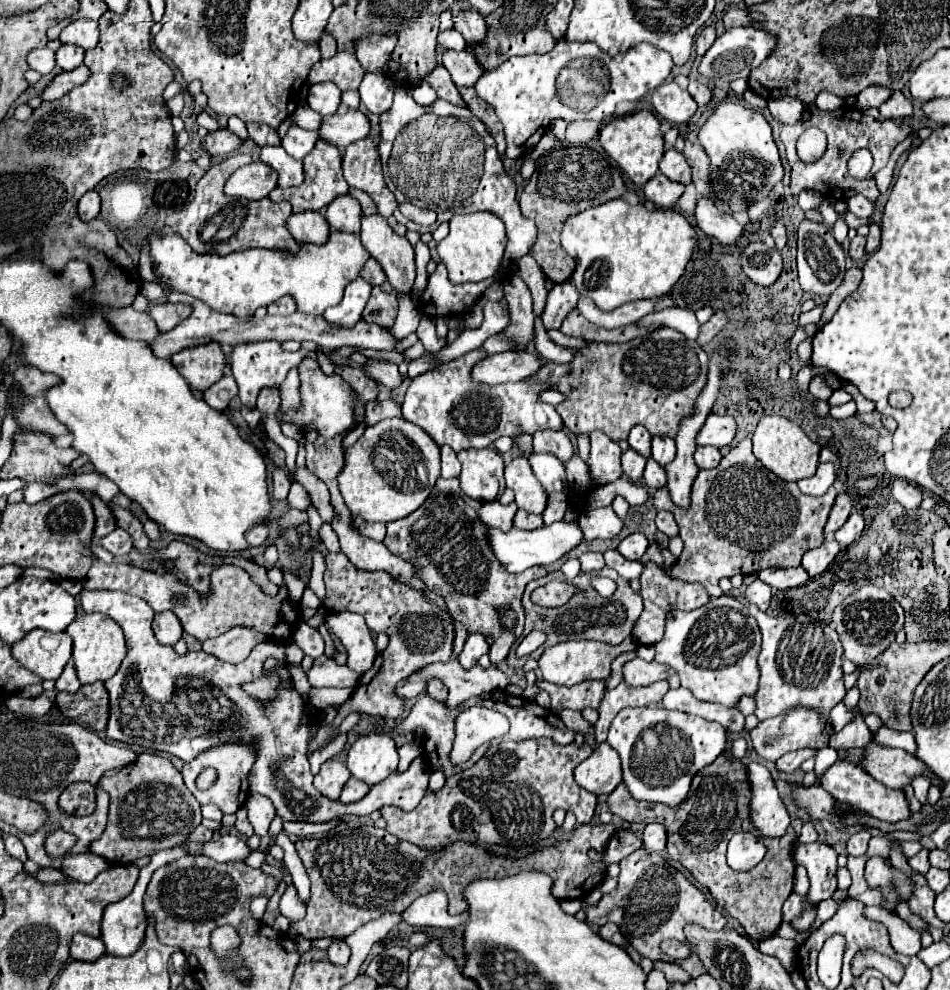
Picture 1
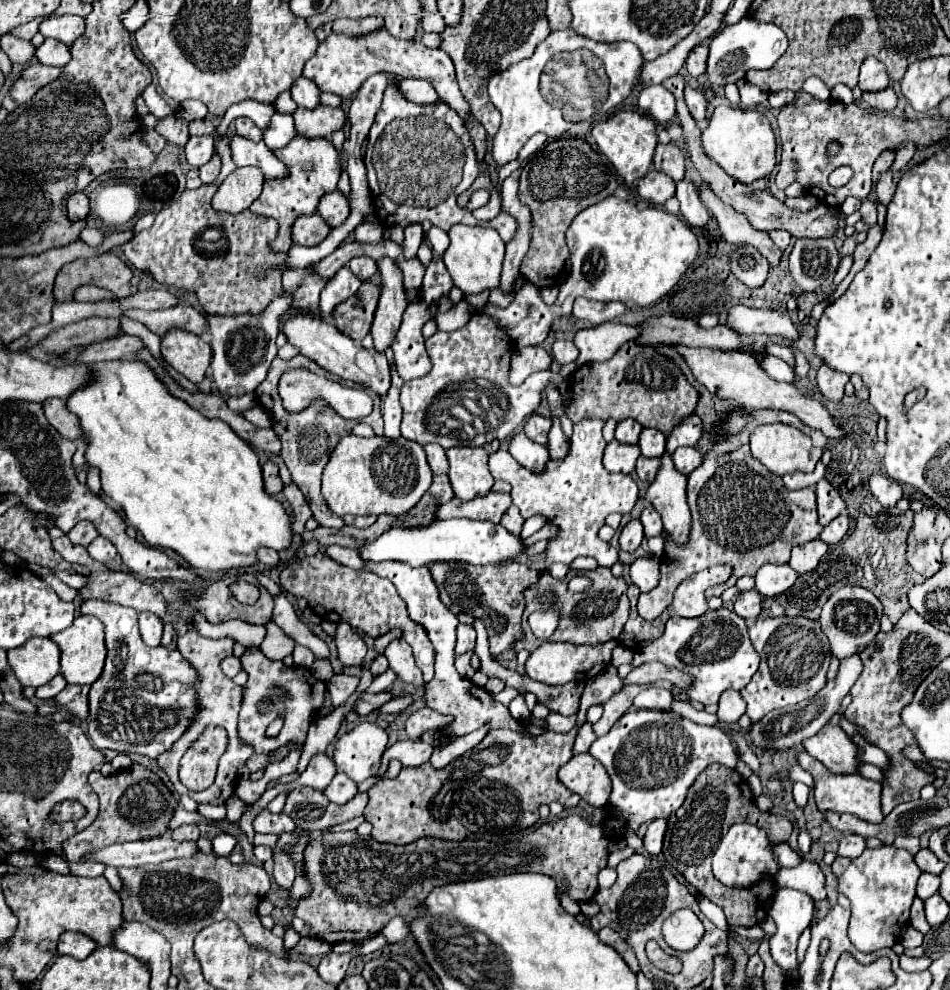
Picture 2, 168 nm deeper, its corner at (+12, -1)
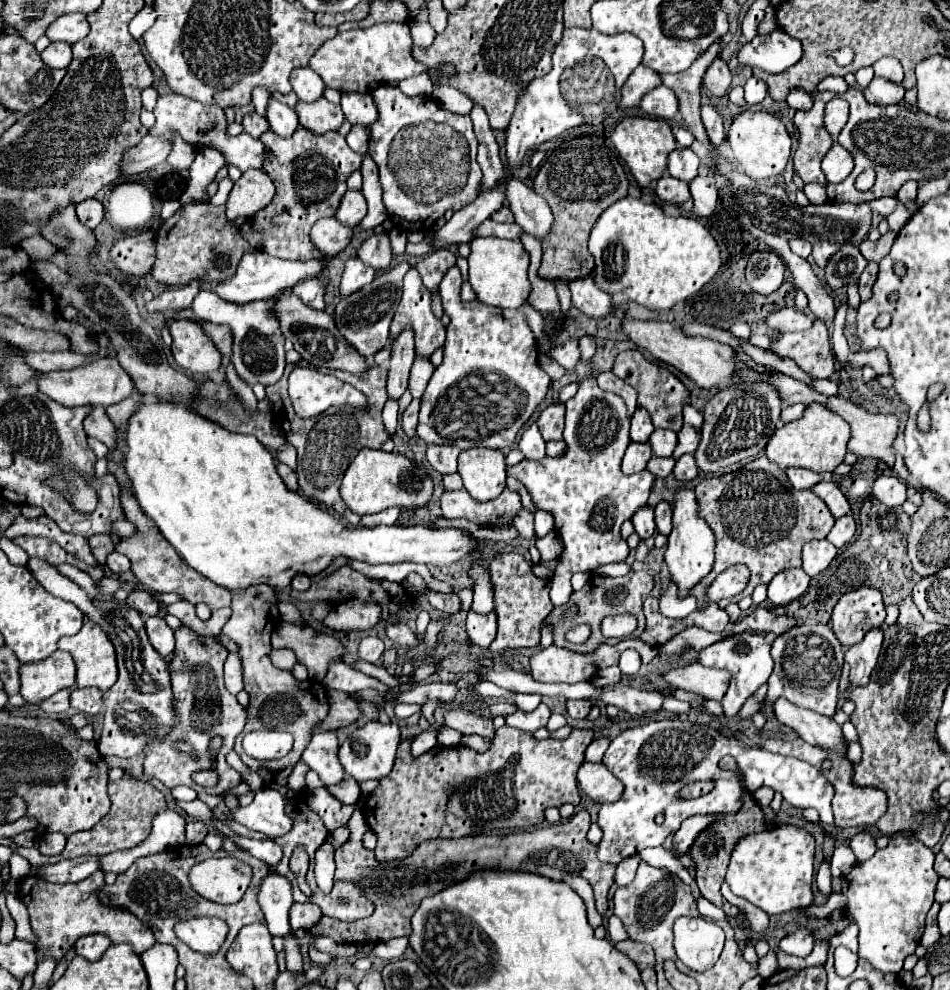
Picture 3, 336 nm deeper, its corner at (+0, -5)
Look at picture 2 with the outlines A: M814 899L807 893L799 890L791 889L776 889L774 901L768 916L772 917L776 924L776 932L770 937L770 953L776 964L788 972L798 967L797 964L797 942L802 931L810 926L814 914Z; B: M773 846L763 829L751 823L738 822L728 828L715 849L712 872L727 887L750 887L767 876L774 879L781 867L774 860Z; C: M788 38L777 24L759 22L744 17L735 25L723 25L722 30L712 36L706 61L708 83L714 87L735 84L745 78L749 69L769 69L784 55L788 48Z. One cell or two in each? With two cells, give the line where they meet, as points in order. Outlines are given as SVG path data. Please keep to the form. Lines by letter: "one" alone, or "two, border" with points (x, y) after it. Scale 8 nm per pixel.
A: one
B: one
C: one

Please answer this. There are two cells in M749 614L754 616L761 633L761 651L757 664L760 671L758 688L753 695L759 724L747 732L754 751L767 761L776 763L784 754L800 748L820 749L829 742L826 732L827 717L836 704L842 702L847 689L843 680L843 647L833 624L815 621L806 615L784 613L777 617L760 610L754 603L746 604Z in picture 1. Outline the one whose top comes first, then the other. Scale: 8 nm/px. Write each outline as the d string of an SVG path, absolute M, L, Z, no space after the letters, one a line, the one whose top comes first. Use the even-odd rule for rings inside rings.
M754 603L746 604L749 614L754 616L761 633L761 651L757 664L760 671L758 688L753 695L756 702L756 714L758 721L779 716L790 707L801 705L815 708L821 711L821 715L827 718L836 704L842 702L847 689L843 680L843 647L833 624L824 624L815 621L806 615L793 615L784 613L777 617L770 616L766 611L760 610Z
M793 706L785 710L783 714L759 721L754 729L747 732L747 738L754 751L767 761L776 763L784 754L800 748L820 749L829 742L829 734L826 732L827 719L821 715L821 711L808 706Z

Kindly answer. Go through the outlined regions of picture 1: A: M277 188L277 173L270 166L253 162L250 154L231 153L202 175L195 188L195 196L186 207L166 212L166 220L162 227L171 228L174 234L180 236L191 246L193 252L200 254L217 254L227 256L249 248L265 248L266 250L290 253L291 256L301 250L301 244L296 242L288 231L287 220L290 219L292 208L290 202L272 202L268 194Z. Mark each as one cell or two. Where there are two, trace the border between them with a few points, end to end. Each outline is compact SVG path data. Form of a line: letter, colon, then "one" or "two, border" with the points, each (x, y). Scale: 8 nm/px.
A: two, border (252, 162), (240, 166), (225, 181), (222, 190), (227, 196), (251, 200), (266, 199)

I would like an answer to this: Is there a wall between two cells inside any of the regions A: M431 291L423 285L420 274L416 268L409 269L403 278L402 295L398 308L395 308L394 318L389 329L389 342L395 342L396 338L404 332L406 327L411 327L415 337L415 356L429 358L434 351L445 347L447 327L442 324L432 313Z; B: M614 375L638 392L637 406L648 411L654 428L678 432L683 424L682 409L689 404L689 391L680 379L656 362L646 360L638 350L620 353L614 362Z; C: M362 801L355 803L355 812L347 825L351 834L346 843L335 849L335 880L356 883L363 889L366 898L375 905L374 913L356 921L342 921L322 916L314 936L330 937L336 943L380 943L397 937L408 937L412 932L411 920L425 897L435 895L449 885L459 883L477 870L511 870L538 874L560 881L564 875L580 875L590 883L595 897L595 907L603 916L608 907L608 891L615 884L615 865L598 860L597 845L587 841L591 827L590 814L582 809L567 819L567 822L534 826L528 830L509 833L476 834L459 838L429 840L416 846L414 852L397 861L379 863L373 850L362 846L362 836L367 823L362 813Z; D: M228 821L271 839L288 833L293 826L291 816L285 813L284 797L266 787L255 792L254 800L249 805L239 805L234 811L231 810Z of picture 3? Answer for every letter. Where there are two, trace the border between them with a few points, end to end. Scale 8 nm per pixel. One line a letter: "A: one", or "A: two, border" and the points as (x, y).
A: one
B: one
C: one
D: one

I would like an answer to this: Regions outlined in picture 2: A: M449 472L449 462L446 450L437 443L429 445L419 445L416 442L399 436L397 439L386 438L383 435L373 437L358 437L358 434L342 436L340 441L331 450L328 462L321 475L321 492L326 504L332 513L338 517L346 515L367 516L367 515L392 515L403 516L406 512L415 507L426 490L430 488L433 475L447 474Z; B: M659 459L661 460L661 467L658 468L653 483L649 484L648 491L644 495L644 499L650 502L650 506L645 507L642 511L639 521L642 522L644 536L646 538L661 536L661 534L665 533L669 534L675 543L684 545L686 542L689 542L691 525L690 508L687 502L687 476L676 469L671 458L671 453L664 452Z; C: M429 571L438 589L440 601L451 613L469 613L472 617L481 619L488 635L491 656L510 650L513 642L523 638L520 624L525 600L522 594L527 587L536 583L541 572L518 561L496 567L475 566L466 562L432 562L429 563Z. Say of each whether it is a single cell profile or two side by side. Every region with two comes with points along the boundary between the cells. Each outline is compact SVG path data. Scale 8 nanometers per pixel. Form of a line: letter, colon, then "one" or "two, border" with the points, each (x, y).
A: two, border (424, 446), (423, 450), (426, 455), (427, 465), (433, 474)
B: two, border (650, 505), (659, 514), (664, 532)
C: one

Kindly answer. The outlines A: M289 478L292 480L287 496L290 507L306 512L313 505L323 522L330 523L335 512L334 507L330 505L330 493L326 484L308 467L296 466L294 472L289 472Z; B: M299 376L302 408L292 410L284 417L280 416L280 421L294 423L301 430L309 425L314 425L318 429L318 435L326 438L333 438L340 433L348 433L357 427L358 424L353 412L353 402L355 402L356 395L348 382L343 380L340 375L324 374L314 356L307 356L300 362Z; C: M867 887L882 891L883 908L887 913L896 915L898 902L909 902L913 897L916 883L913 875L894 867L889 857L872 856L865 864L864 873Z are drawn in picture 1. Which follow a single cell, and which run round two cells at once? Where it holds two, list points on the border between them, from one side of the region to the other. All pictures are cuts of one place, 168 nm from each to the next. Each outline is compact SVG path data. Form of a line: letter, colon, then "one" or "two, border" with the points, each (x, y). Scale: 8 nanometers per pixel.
A: two, border (292, 481), (297, 481), (307, 491), (313, 504)
B: one
C: one

